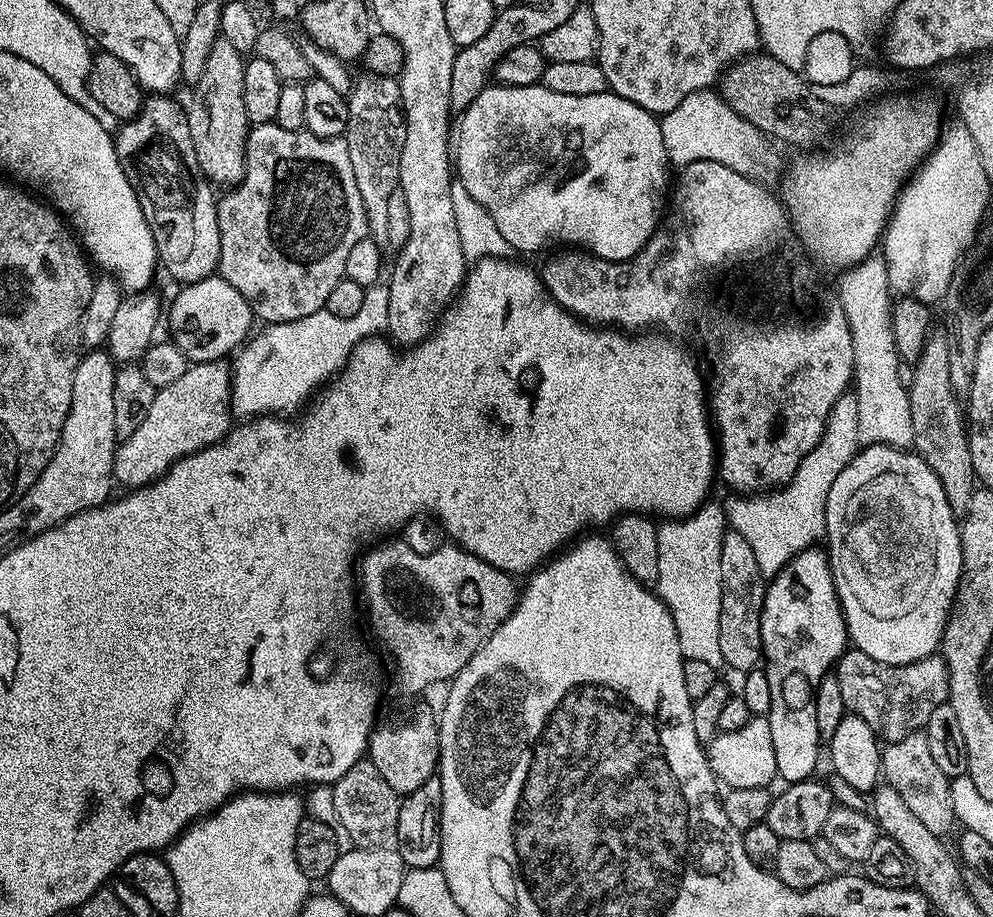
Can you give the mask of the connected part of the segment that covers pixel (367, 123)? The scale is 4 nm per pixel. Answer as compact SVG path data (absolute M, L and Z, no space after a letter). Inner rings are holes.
M394 76L364 77L353 83L352 91L347 93L348 121L342 139L350 150L350 166L354 166L354 182L358 182L358 194L362 194L362 210L366 210L368 236L377 244L387 245L386 230L388 229L386 202L390 202L390 194L397 192L400 186L400 159L402 146L406 143L406 114L402 106L402 90L400 81Z

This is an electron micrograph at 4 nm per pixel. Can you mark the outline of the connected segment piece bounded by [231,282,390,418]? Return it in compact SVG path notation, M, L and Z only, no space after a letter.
M381 282L365 288L362 310L358 310L358 314L353 314L351 318L334 318L334 314L321 310L306 314L306 318L298 318L294 322L269 324L263 329L265 332L257 331L239 349L235 357L236 364L234 362L231 365L231 407L235 415L244 416L240 418L259 418L269 414L292 414L295 413L292 412L295 408L303 409L313 399L314 393L325 387L347 365L348 356L356 349L357 344L379 337L387 329L389 310L388 285Z

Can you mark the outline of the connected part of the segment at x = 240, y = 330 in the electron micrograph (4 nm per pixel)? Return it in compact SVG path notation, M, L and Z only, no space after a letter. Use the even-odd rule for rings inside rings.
M220 275L207 276L205 280L187 284L179 290L169 312L167 309L166 324L170 326L169 335L172 342L184 352L189 361L208 363L211 360L224 360L228 356L227 352L235 353L249 339L253 331L252 324L254 325L252 308L246 302L246 298L238 294L238 290L234 290L234 286L230 286L230 282L226 282Z

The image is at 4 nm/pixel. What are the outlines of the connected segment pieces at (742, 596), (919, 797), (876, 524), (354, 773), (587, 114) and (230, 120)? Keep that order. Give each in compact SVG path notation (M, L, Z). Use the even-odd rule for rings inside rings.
M725 531L722 538L722 618L718 643L722 645L722 658L730 669L737 668L740 674L757 667L762 660L762 606L766 577L758 570L754 549L742 538L742 534Z
M923 731L912 732L906 738L889 743L882 752L882 776L883 779L910 806L921 822L926 825L934 835L943 837L944 832L957 823L954 814L954 802L950 798L952 782L949 776L942 774L941 768L934 763L934 757L930 754L930 742L926 742Z
M870 444L861 447L847 466L834 478L830 494L826 498L824 515L826 533L826 551L828 565L832 568L832 581L840 599L840 609L844 612L844 621L848 627L848 639L862 654L870 654L878 662L887 664L913 664L922 658L933 655L941 647L944 627L948 625L948 614L952 610L952 600L956 597L956 588L960 585L960 576L964 573L964 547L960 541L960 524L958 516L952 512L947 501L942 482L934 470L927 465L915 451L892 448L888 444Z
M361 758L331 785L332 808L336 811L335 823L342 829L343 835L353 840L356 848L378 848L385 843L384 840L393 835L398 822L398 810L402 797L382 779L382 774L367 758Z
M493 83L482 89L478 98L474 98L472 105L465 109L460 120L460 149L454 152L454 172L459 183L494 218L494 226L498 226L502 238L506 238L509 249L520 252L536 252L539 248L551 249L553 246L579 246L593 256L601 256L603 260L630 260L648 245L652 233L661 223L662 209L666 204L666 189L670 184L668 168L670 161L666 146L661 142L662 130L659 119L653 113L642 110L642 106L634 106L626 98L616 95L611 90L596 94L562 94L556 93L543 83L530 86L506 86Z
M217 39L200 79L192 86L192 98L186 106L199 168L213 185L222 184L224 188L239 184L245 172L245 142L252 127L242 97L245 63L243 53L235 50L228 40Z

